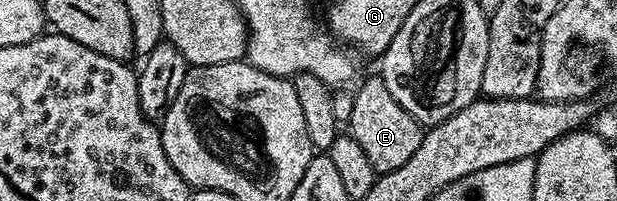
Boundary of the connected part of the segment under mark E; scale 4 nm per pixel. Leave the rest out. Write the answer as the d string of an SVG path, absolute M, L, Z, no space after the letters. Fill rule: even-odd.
M382 76L367 77L363 82L358 82L359 90L355 93L355 98L351 101L351 114L345 117L345 125L349 128L349 136L357 139L361 143L361 151L365 151L365 159L373 163L376 174L392 173L397 171L409 159L413 159L413 151L421 147L423 142L424 126L420 125L397 99L393 99L393 94L389 92L389 87L385 87Z

